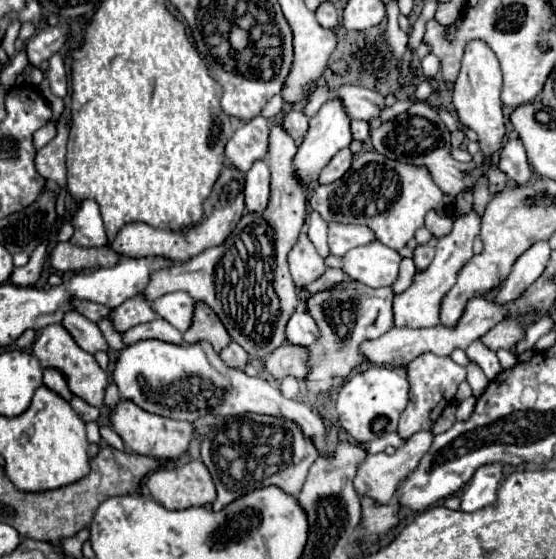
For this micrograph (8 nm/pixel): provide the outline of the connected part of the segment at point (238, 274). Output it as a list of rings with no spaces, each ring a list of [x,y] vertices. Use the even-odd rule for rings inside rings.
[[[275,121],[267,155],[267,165],[271,169],[269,207],[263,213],[245,213],[223,245],[209,247],[187,263],[177,263],[153,273],[143,289],[149,301],[171,291],[187,291],[195,301],[209,305],[231,339],[255,359],[265,359],[287,343],[285,327],[297,309],[297,293],[287,269],[287,255],[295,247],[307,217],[309,185],[295,173],[295,153],[297,145],[293,137],[283,129],[281,121]]]

